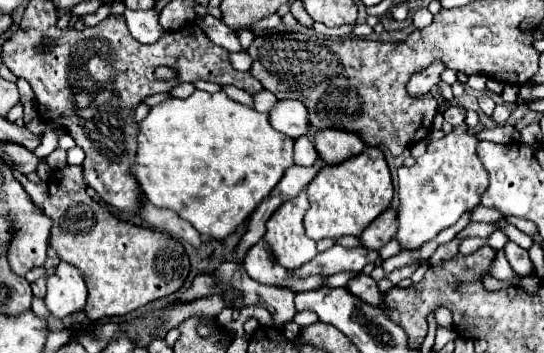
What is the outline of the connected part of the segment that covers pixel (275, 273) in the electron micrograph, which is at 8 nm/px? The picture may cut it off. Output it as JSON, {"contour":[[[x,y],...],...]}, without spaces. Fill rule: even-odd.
{"contour":[[[259,242],[259,244],[251,246],[251,250],[247,250],[247,254],[243,258],[243,268],[259,284],[283,286],[293,292],[315,290],[315,288],[323,286],[323,282],[327,280],[327,276],[311,276],[311,278],[303,278],[303,280],[293,278],[289,274],[289,270],[285,270],[283,266],[279,266],[275,262],[273,254],[269,252],[269,248],[263,242]]]}

